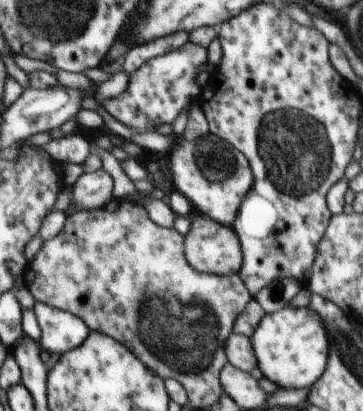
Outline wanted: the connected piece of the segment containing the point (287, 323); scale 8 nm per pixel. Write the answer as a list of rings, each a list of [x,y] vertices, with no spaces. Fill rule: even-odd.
[[[284,306],[280,311],[266,314],[256,326],[251,337],[252,347],[257,359],[257,367],[272,383],[285,390],[308,390],[324,373],[327,366],[329,341],[321,317],[308,308]]]

